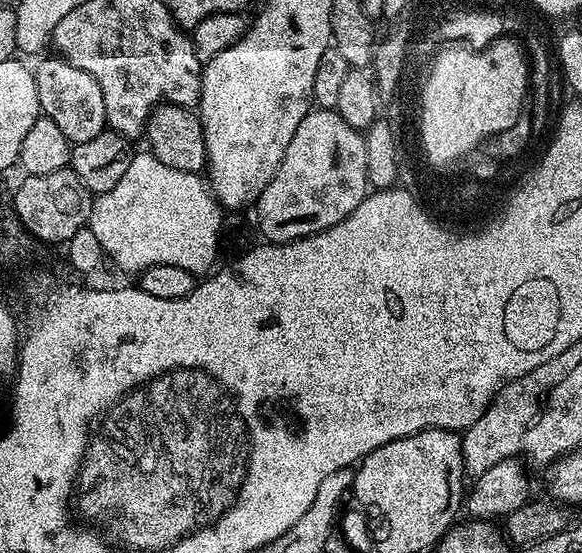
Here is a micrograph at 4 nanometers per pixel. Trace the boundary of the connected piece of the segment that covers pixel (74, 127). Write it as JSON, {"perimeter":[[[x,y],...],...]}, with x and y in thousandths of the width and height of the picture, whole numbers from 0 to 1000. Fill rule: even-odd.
{"perimeter":[[[72,105],[72,114],[62,116],[57,132],[72,210],[95,219],[95,226],[101,226],[108,248],[115,248],[120,260],[170,248],[170,241],[184,233],[184,190],[177,190],[177,161],[170,161],[170,146],[163,146],[156,132],[143,132],[143,125],[132,125],[112,107],[89,105]]]}

